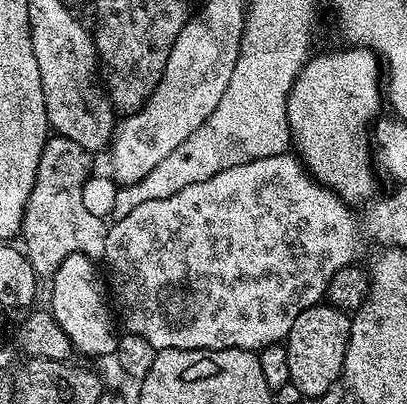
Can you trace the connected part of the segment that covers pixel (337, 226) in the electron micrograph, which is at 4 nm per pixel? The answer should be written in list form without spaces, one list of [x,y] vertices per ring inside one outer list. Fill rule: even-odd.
[[[287,153],[285,155],[277,155],[276,157],[264,157],[263,159],[253,159],[250,163],[244,163],[240,167],[229,167],[226,171],[213,175],[208,181],[202,181],[196,185],[190,185],[188,189],[182,189],[180,193],[176,193],[172,197],[164,197],[163,199],[149,199],[143,203],[138,203],[136,209],[132,209],[132,213],[128,213],[128,217],[123,219],[114,219],[109,224],[106,233],[106,253],[104,256],[104,267],[110,270],[110,279],[108,275],[108,283],[112,288],[112,295],[118,298],[118,303],[122,306],[122,319],[126,322],[125,330],[132,334],[144,337],[145,341],[158,351],[164,349],[184,349],[185,351],[219,351],[220,349],[228,349],[229,347],[239,347],[245,351],[253,351],[255,353],[262,348],[272,345],[273,343],[282,343],[286,338],[286,334],[292,329],[292,321],[296,321],[296,317],[300,317],[300,313],[304,313],[304,309],[319,306],[325,300],[326,291],[330,288],[332,277],[336,277],[336,273],[340,273],[340,269],[351,266],[366,251],[366,235],[362,232],[362,223],[354,216],[355,208],[347,203],[345,199],[341,199],[331,187],[323,187],[317,179],[311,177],[301,158],[297,154]]]

